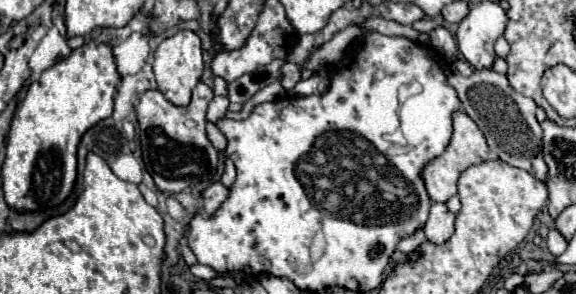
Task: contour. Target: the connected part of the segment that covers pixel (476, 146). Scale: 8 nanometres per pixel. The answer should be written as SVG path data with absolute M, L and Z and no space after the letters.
M464 112L454 114L454 134L452 134L450 146L446 148L442 158L436 158L434 162L430 162L430 166L426 166L426 170L422 172L422 178L426 182L430 200L432 202L448 202L454 194L458 194L456 182L458 182L460 174L468 166L482 164L486 160L488 160L488 144L486 144L486 138L484 138L482 130L474 124L474 120L468 114L464 114Z

